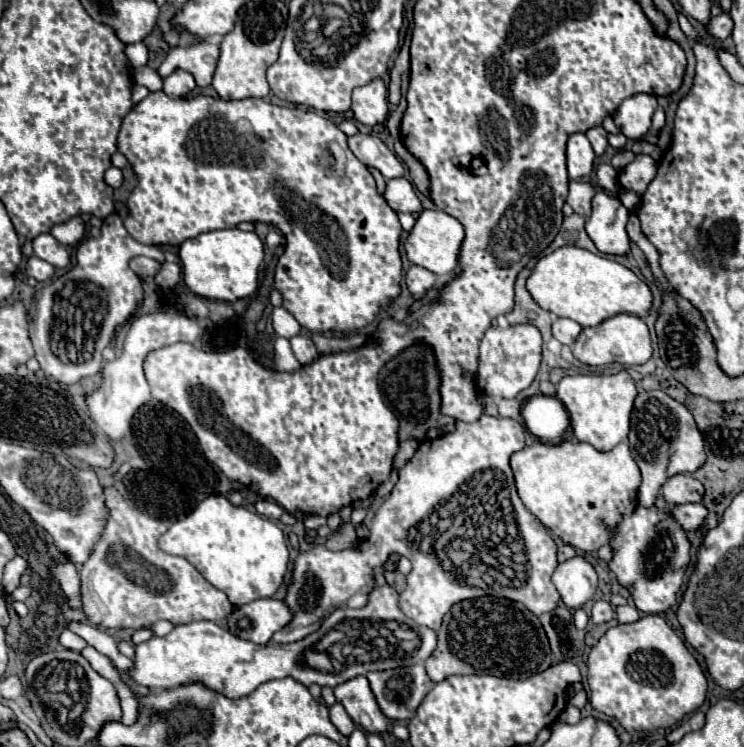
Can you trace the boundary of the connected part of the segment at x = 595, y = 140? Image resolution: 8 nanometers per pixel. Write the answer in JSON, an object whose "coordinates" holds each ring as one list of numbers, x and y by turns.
{"coordinates":[[593,126,585,134,587,134,587,138,589,138,589,142,591,142,593,150,595,150,595,154,603,156,603,152,607,148,607,132,605,132,605,128,603,126]]}

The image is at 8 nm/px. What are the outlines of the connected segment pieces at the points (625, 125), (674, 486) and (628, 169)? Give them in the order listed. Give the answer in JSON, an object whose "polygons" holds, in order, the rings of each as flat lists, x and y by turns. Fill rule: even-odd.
{"polygons":[[[635,94,621,102,615,110,615,126,631,140,641,140,651,128,651,116,657,108,657,98,651,94]],[[677,474,669,478,663,488,663,498,669,504,685,504,685,502,701,502,703,498,703,484,693,478,691,474]],[[639,154,619,172,619,186,621,190,633,190,637,196,643,196,647,184,655,178,655,172,657,162,647,154]]]}

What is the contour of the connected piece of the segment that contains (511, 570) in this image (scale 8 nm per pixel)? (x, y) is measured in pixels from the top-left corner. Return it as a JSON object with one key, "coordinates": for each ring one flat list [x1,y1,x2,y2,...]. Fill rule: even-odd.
{"coordinates":[[483,414,483,416,481,416,477,422,473,422,473,424,457,422,455,432,445,434,445,436,435,438,435,440,425,440,425,442,421,442,419,448,417,448,417,452,415,452,415,456,399,470,399,480,397,480,397,484,395,484,391,496,389,496,389,498,381,504,381,508,377,510,377,516,373,518,373,526,371,526,371,536,369,536,365,542,361,542,361,544,357,546,357,550,331,552,331,550,327,550,325,546,317,544,317,546,311,548,309,552,299,554,299,558,295,560,293,582,291,582,291,586,287,588,287,596,285,596,289,608,293,610,293,620,291,620,291,624,287,624,283,630,279,630,279,632,273,636,273,640,279,642,279,644,299,642,299,640,303,640,305,636,317,632,319,626,321,626,321,622,323,622,333,610,337,610,337,608,363,608,363,604,367,604,369,590,373,588,373,574,375,574,375,568,377,568,377,566,383,566,385,560,387,560,387,556,389,556,391,552,401,554,401,556,405,556,405,558,409,558,409,560,413,562,413,570,411,570,413,600,421,600,421,598,427,596,427,612,419,612,419,624,427,624,429,628,439,630,439,628,441,628,443,616,451,610,453,604,457,604,457,602,461,602,461,600,467,600,467,598,487,596,487,594,491,594,491,596,503,596,503,598,521,602,521,604,525,604,531,612,535,612,537,616,543,614,543,612,551,612,551,610,559,604,559,600,561,600,557,588,551,584,551,574,553,574,553,570,557,568,557,544,555,544,553,536,549,534,549,530,523,506,523,502,521,502,521,498,519,498,519,494,517,494,515,478,513,478,513,472,511,472,511,466,509,466,509,456,511,456,513,452,521,450,523,446,525,446,525,428,523,428,517,420,501,418,501,416,495,418,495,416,489,416,489,414],[425,542,429,542,429,544,433,542,433,544,431,544,431,550,425,550],[431,552,435,552,435,554,439,552,441,556,447,554,447,564,445,564,445,558,439,560,439,558,437,558,435,554,431,554]]}

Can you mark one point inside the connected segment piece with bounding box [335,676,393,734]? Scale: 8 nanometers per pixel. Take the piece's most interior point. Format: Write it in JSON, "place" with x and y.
{"place":[355,694]}

